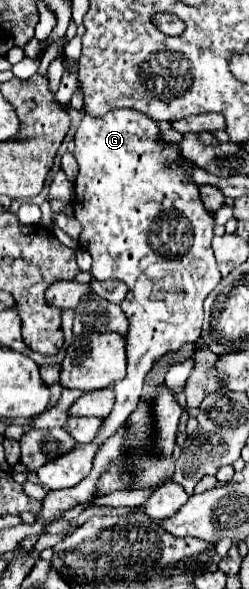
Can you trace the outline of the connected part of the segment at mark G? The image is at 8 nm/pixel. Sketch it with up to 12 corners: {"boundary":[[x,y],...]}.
{"boundary":[[139,110],[85,116],[73,212],[119,278],[127,376],[97,438],[37,470],[73,488],[147,372],[197,342],[215,216]]}

